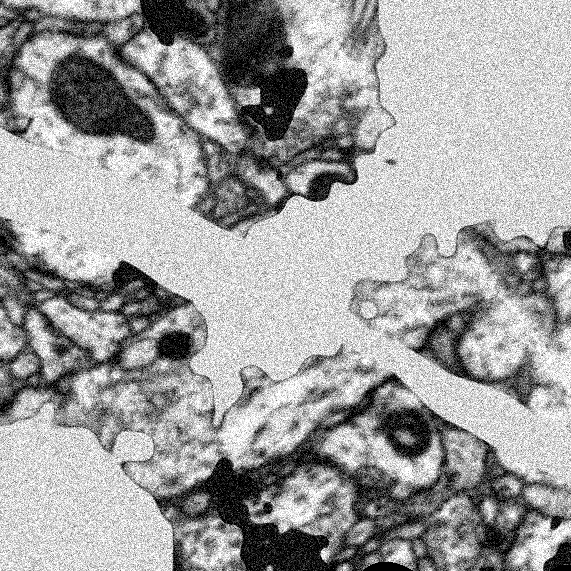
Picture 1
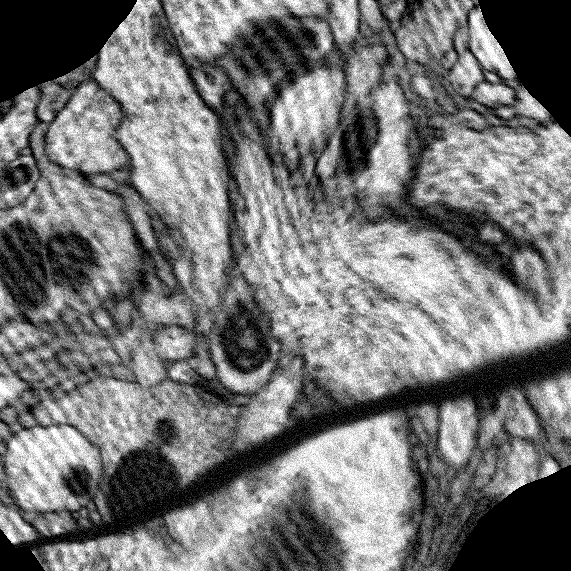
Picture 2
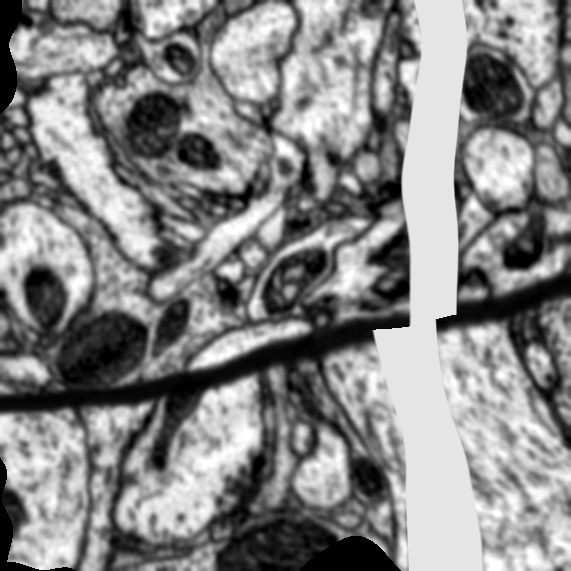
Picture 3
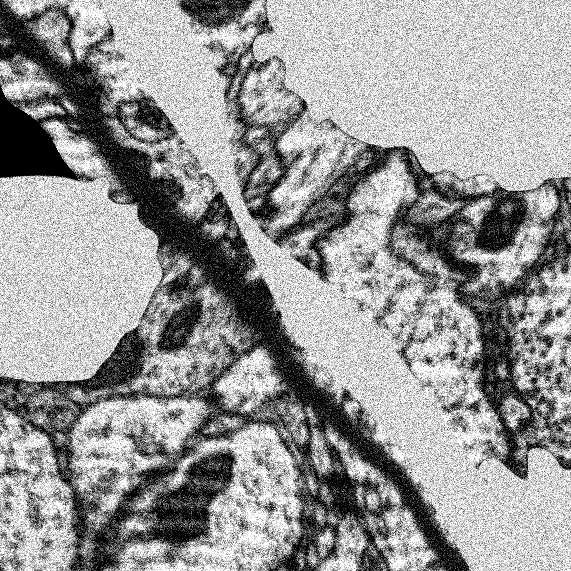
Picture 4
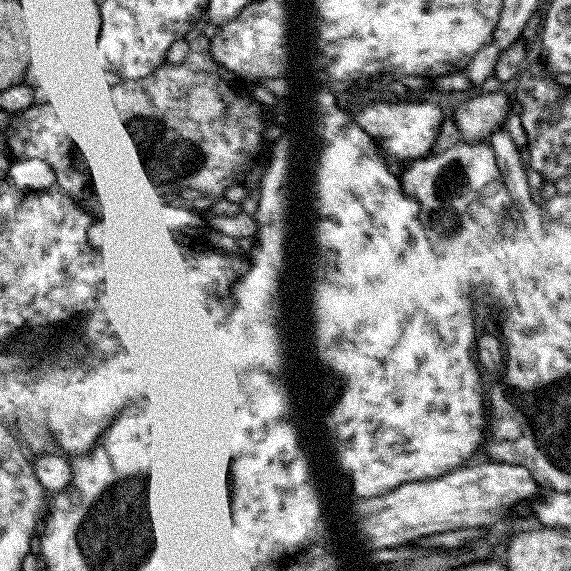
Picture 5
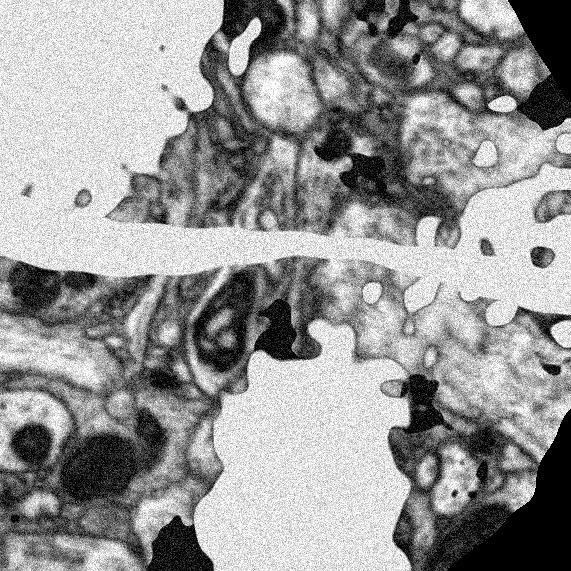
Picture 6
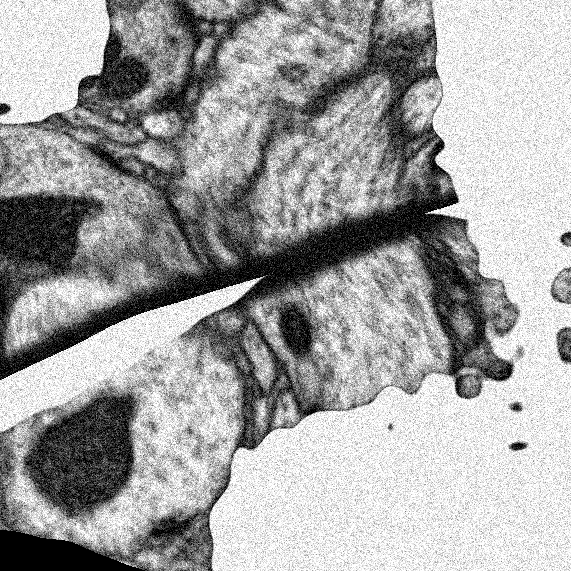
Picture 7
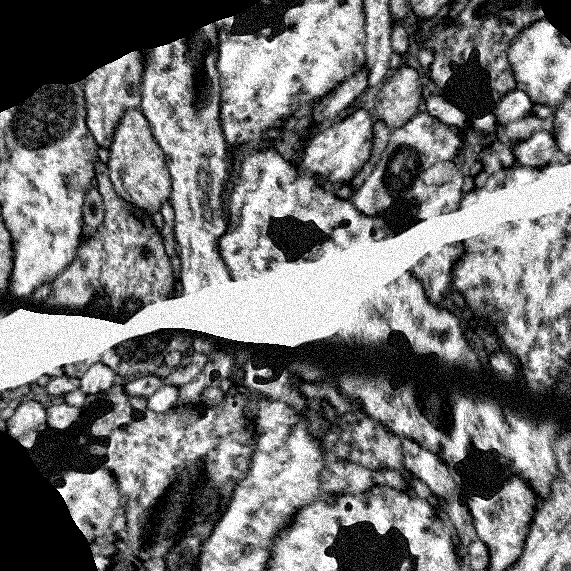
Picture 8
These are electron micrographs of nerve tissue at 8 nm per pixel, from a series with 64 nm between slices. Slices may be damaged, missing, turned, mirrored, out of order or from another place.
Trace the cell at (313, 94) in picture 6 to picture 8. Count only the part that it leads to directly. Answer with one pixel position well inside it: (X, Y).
(342, 151)

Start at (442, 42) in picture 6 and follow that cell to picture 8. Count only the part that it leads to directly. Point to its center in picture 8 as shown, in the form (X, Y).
(515, 105)

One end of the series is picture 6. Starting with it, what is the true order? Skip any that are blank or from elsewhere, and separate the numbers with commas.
6, 3, 4, 2, 1, 7, 8, 5

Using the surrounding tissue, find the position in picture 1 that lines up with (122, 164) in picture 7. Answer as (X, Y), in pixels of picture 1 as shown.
(349, 101)

